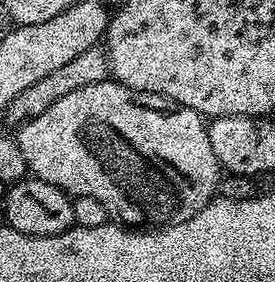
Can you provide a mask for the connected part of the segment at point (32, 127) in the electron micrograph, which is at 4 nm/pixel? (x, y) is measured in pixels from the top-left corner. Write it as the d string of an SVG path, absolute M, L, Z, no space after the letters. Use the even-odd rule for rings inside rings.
M108 78L93 86L81 86L81 90L73 90L73 94L65 94L65 98L57 98L57 102L53 102L53 106L49 106L43 114L37 114L37 118L18 125L17 139L21 154L25 154L28 169L38 179L57 186L62 192L68 193L72 197L97 198L97 202L101 202L101 206L105 206L108 217L120 225L150 226L152 229L158 230L167 228L170 224L185 222L189 218L193 218L193 214L197 214L197 210L204 208L210 200L216 199L221 169L217 162L217 154L213 154L213 145L209 142L207 125L208 121L199 113L188 108L180 108L173 100L167 100L152 92L138 92L129 86L119 84L114 78Z

